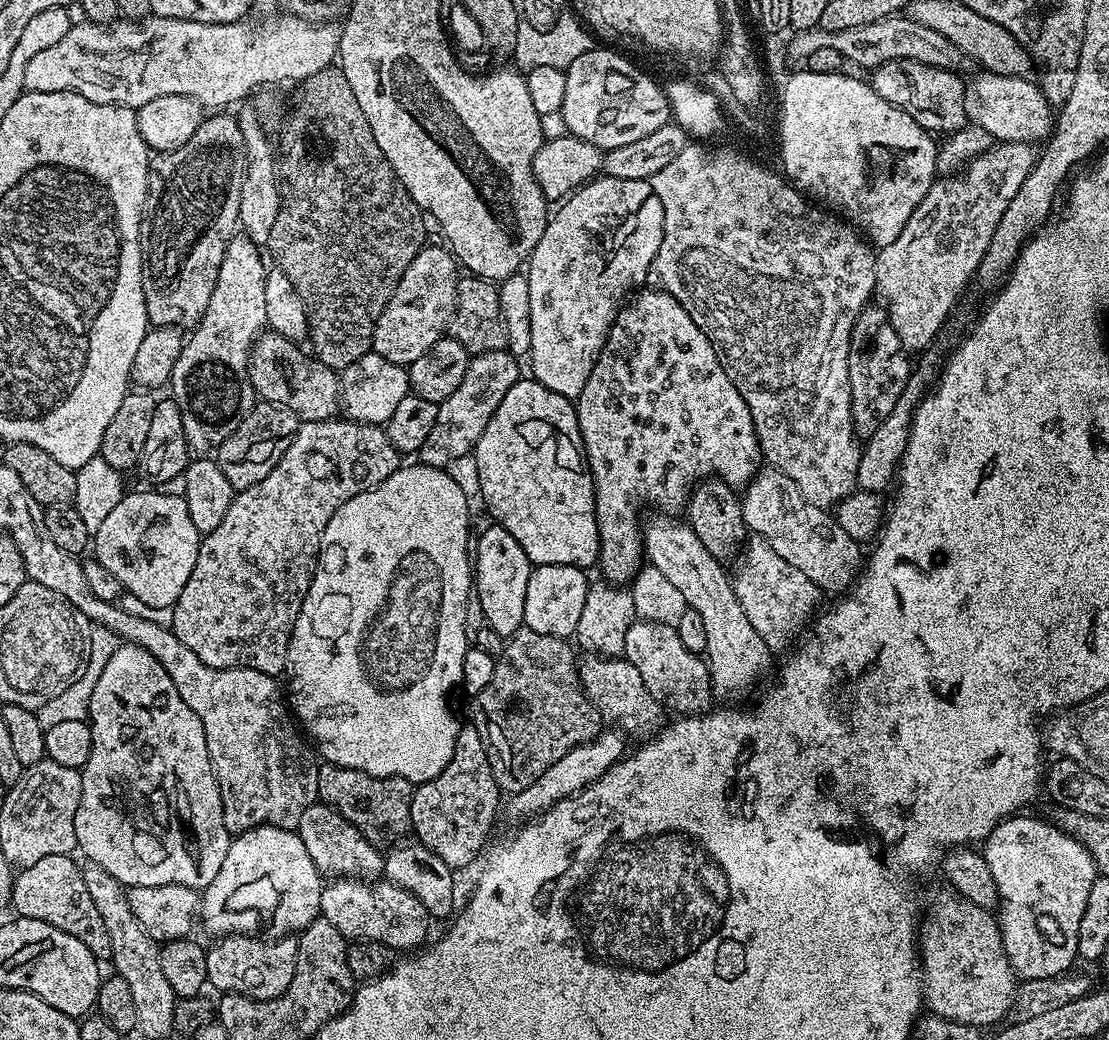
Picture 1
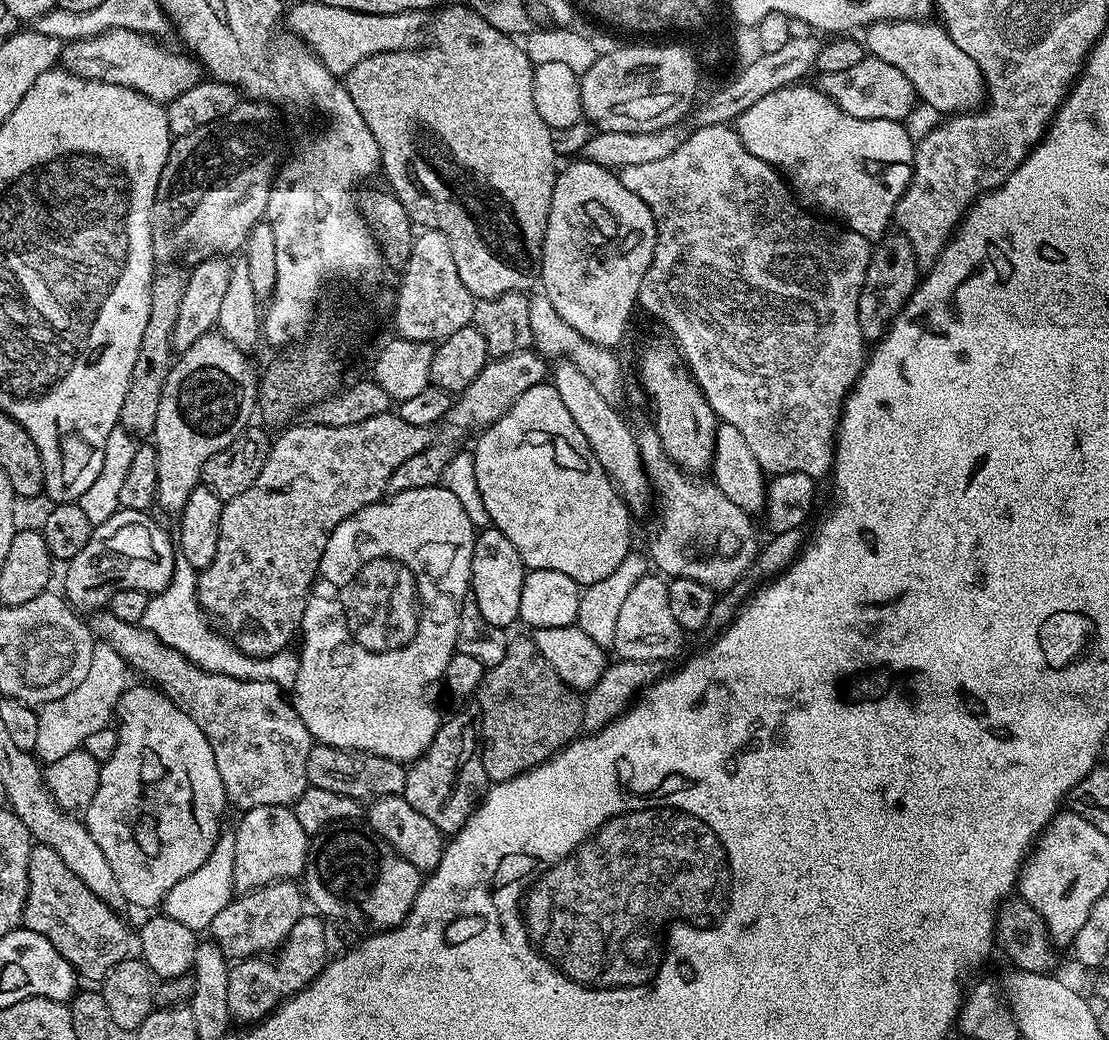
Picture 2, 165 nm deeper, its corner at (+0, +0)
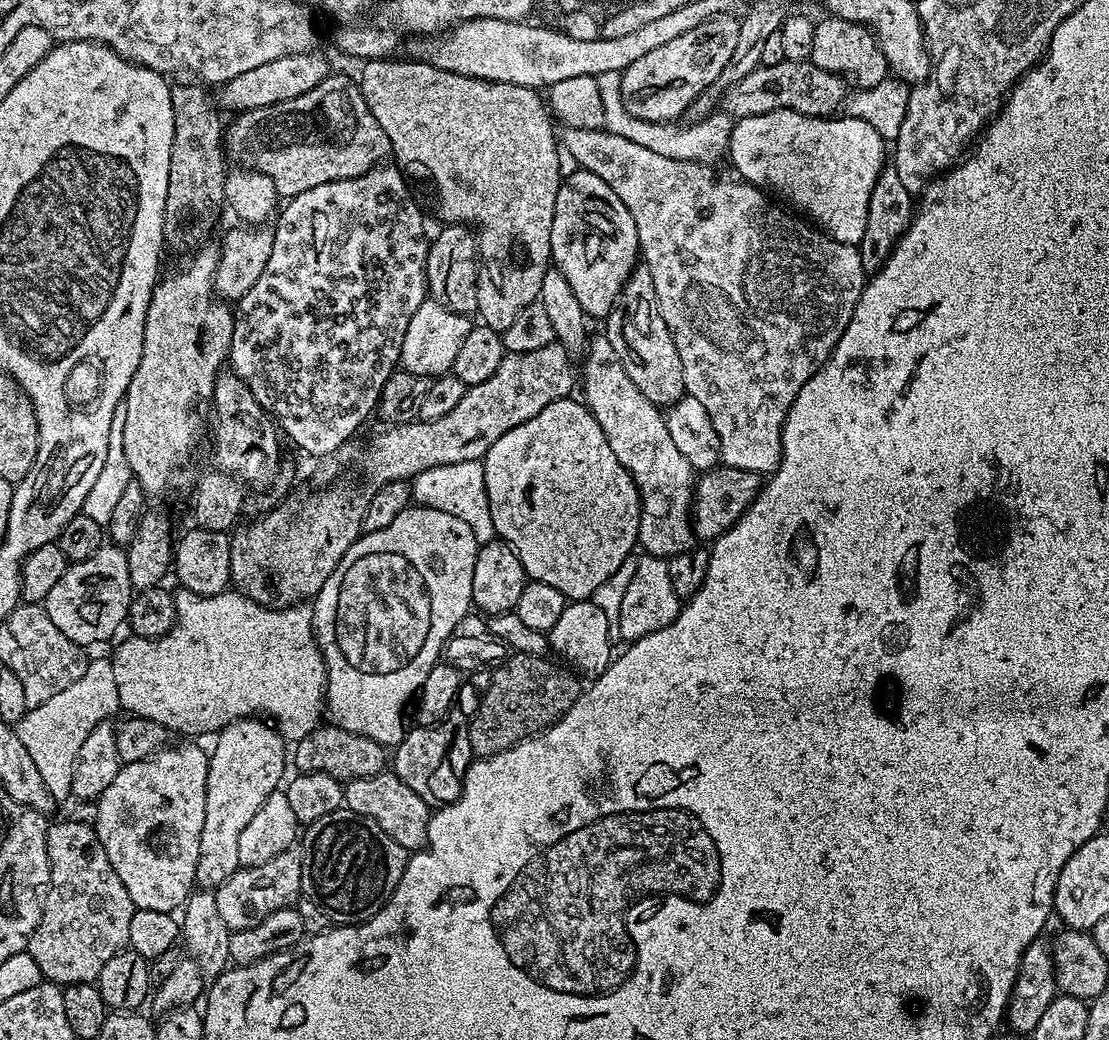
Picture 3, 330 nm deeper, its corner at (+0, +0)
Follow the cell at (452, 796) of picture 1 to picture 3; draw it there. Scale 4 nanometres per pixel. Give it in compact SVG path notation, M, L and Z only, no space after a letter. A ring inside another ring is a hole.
M459 710L453 711L447 720L434 726L412 726L405 731L399 744L395 745L390 756L390 768L395 772L418 798L422 798L429 806L453 804L460 797L464 785L464 776L472 765L473 755L468 733L469 717L463 716Z

